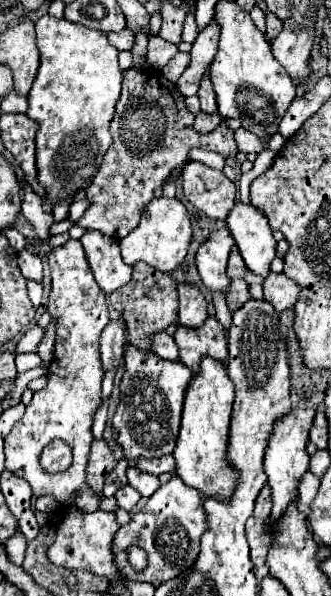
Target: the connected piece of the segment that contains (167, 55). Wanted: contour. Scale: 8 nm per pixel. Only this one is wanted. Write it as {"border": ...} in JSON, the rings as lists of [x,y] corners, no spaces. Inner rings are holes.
{"border":[[[150,35],[147,46],[147,65],[155,70],[162,70],[171,58],[178,52],[173,45],[158,35]]]}

